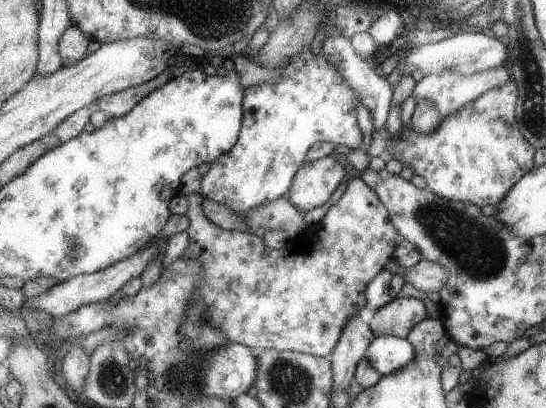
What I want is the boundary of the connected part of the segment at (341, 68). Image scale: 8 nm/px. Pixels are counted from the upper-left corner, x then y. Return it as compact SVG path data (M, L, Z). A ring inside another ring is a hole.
M333 34L323 40L322 52L326 60L346 79L346 82L358 93L360 101L370 110L374 119L375 131L387 127L389 111L393 105L393 87L381 77L376 65L368 62L357 53L351 38L345 34Z

